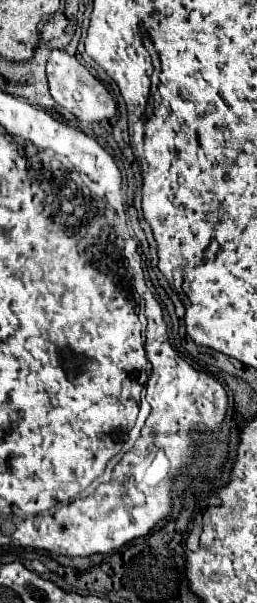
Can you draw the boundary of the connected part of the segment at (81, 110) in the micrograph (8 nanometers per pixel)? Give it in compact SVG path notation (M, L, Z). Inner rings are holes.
M51 51L51 57L47 61L47 77L49 77L49 89L55 103L59 103L63 109L73 113L77 121L81 123L99 123L109 121L117 113L117 103L113 95L107 91L107 87L95 79L87 67L83 67L75 57L71 57L65 51Z

